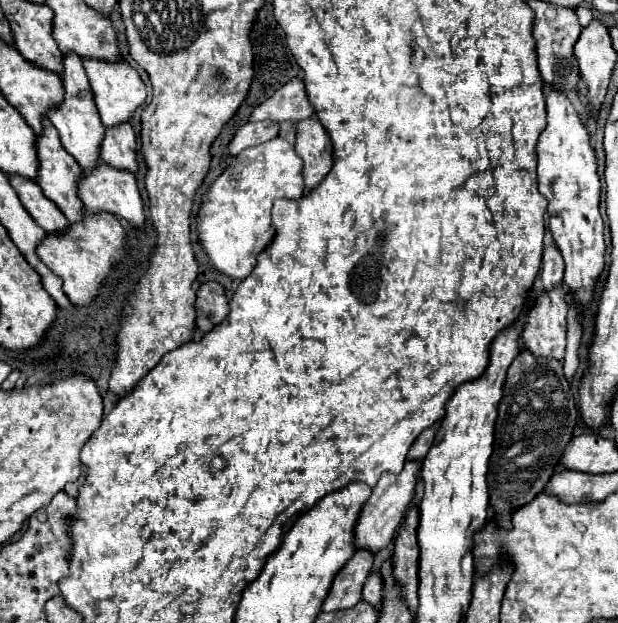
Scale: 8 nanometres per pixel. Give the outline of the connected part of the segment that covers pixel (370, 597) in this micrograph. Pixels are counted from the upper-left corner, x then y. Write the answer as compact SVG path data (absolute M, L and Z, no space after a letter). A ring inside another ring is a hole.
M371 573L363 585L363 599L377 607L381 603L381 597L383 597L383 579L379 573Z

